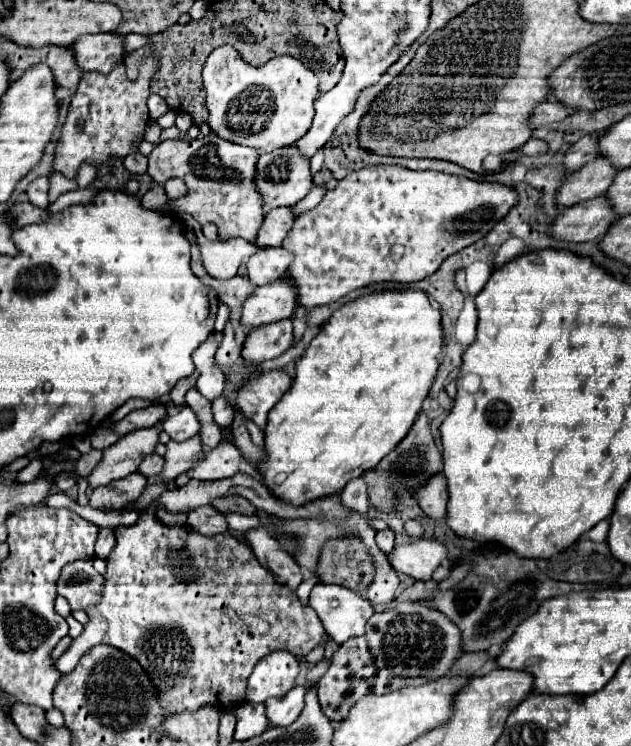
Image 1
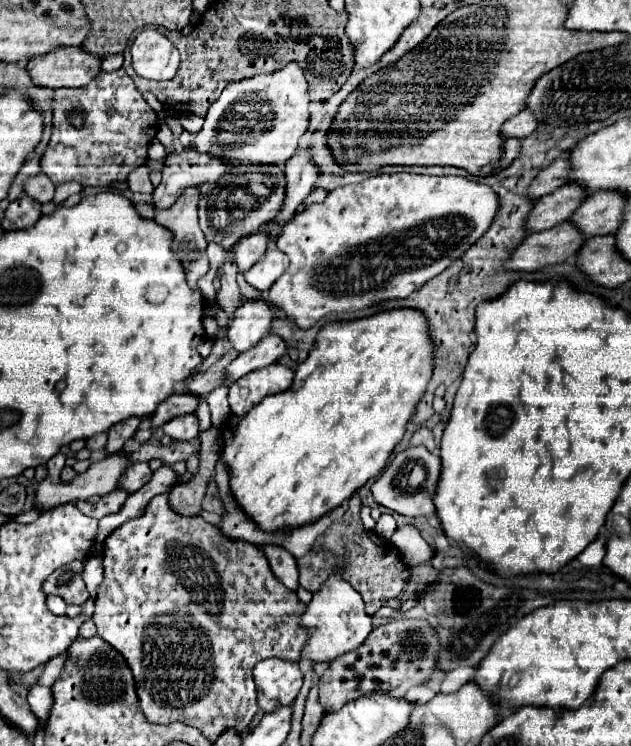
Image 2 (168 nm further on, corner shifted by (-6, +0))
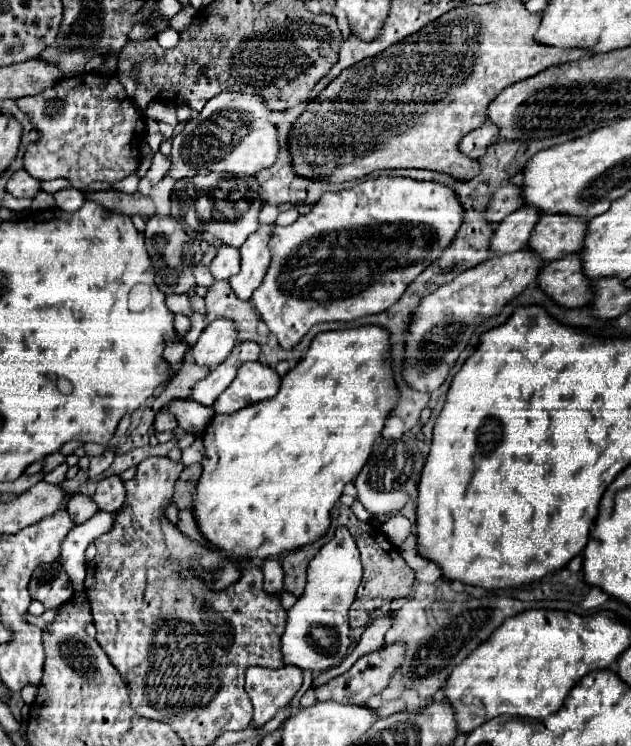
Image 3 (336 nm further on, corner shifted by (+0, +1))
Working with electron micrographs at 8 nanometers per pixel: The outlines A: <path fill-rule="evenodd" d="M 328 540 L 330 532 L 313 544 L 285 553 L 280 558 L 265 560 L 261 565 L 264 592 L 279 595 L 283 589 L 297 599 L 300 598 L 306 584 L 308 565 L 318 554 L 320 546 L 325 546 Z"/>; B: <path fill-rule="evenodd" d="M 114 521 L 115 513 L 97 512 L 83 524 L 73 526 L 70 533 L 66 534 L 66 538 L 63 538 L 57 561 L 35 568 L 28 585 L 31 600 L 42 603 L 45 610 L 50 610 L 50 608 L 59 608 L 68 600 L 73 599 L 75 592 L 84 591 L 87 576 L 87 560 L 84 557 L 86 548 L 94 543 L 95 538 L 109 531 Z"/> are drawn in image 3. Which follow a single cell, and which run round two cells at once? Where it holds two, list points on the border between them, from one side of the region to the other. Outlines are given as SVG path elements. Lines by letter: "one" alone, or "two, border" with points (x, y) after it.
A: two, border (280, 558), (282, 573), (283, 588)
B: two, border (57, 560), (67, 576), (75, 591)

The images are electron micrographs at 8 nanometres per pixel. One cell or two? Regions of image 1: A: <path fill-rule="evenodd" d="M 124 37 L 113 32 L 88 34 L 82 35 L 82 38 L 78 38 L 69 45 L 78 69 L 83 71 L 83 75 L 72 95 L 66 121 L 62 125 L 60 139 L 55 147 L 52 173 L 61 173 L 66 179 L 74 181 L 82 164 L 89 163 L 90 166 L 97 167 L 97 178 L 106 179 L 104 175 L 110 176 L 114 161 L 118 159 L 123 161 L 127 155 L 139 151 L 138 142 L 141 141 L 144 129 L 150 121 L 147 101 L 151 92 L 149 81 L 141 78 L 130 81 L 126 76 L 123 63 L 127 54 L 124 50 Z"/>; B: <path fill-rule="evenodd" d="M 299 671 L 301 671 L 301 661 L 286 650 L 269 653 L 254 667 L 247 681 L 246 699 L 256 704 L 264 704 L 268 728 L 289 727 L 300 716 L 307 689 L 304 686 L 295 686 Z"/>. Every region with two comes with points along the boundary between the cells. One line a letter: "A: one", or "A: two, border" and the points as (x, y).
A: two, border (122, 62), (118, 62), (106, 74), (94, 71), (83, 72)
B: two, border (294, 686), (281, 697), (270, 697), (262, 703)

